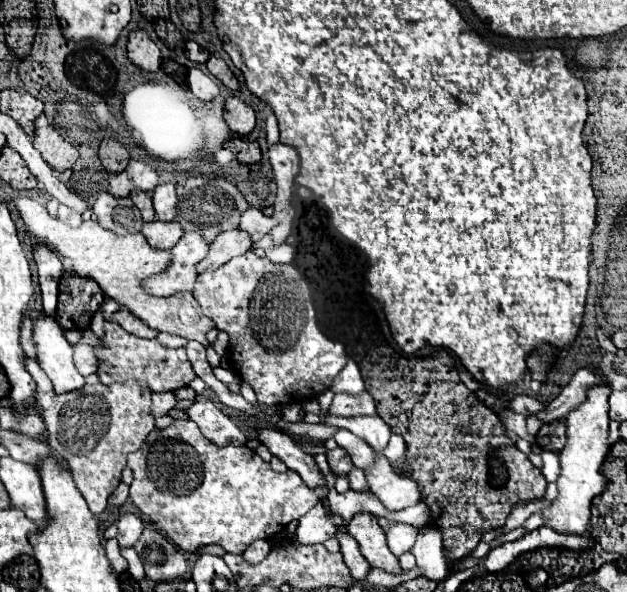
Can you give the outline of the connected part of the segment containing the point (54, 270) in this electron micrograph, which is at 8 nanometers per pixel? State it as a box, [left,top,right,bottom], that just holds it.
[33,245,63,315]

